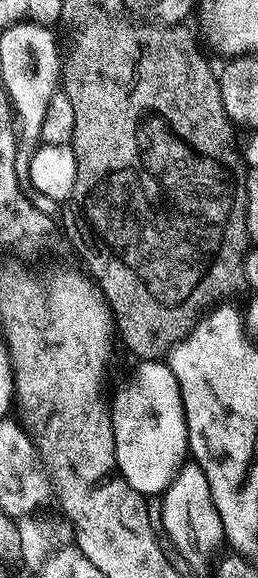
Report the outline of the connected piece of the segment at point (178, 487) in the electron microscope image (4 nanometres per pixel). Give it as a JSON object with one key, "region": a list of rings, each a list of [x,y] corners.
{"region":[[[184,463],[167,489],[162,492],[161,529],[188,559],[205,556],[218,541],[224,540],[221,515],[217,515],[217,507],[211,498],[209,479],[205,479],[205,471],[201,471],[199,465]]]}

